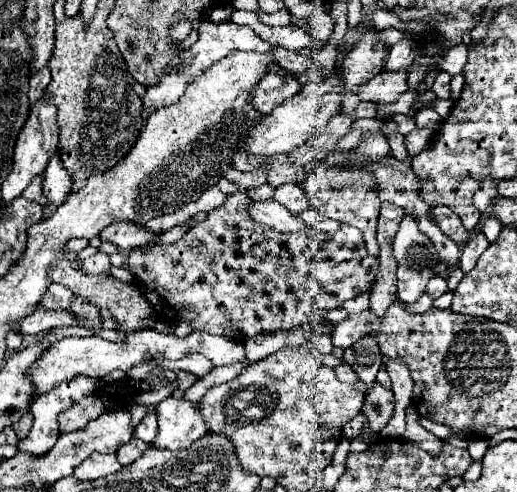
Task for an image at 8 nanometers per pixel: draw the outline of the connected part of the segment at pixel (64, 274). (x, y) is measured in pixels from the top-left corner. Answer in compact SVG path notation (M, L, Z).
M70 240L68 242L68 248L66 252L60 256L60 260L54 262L52 270L50 270L50 280L52 282L58 282L58 284L64 284L66 288L70 288L74 294L80 294L80 298L88 298L88 302L92 302L94 306L100 306L100 308L108 308L114 318L120 322L120 327L117 332L126 334L126 332L134 332L134 330L142 330L142 328L148 328L152 326L154 322L154 312L152 308L148 306L148 300L144 298L144 294L138 290L138 286L130 284L130 282L122 282L118 280L112 274L109 276L100 275L100 276L89 276L76 270L70 262L68 262L68 254L70 252L78 252L86 248L86 240Z

